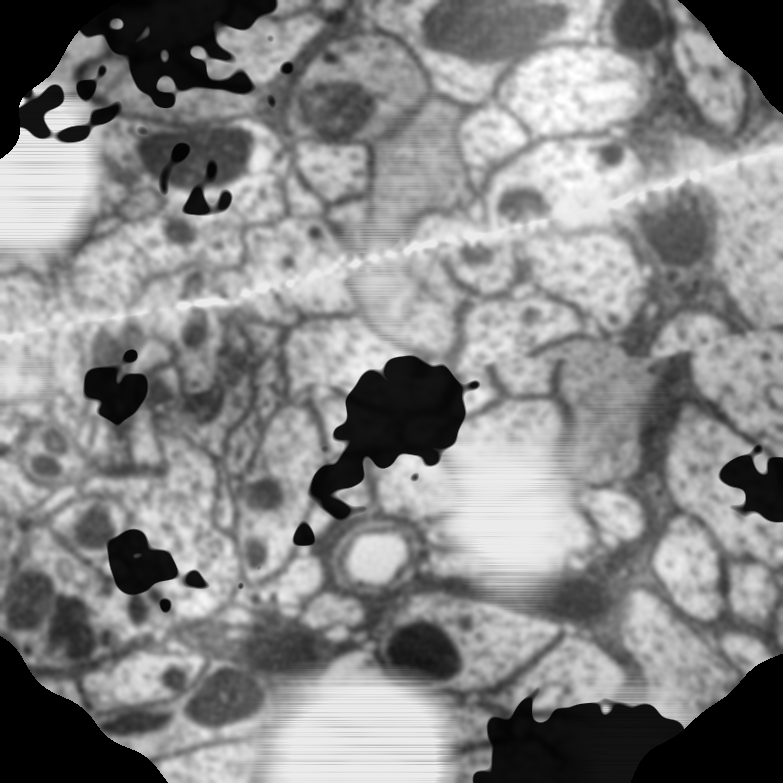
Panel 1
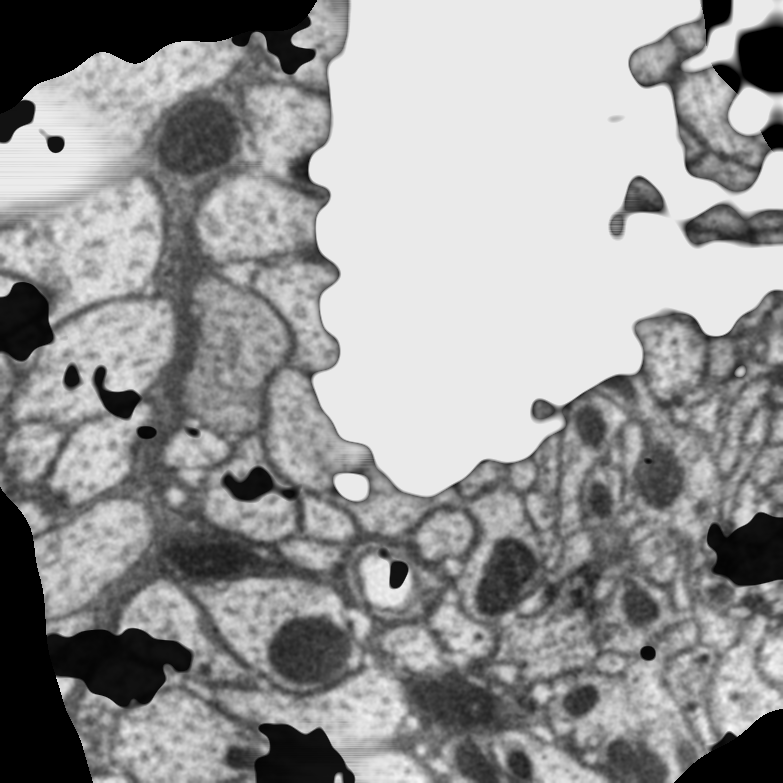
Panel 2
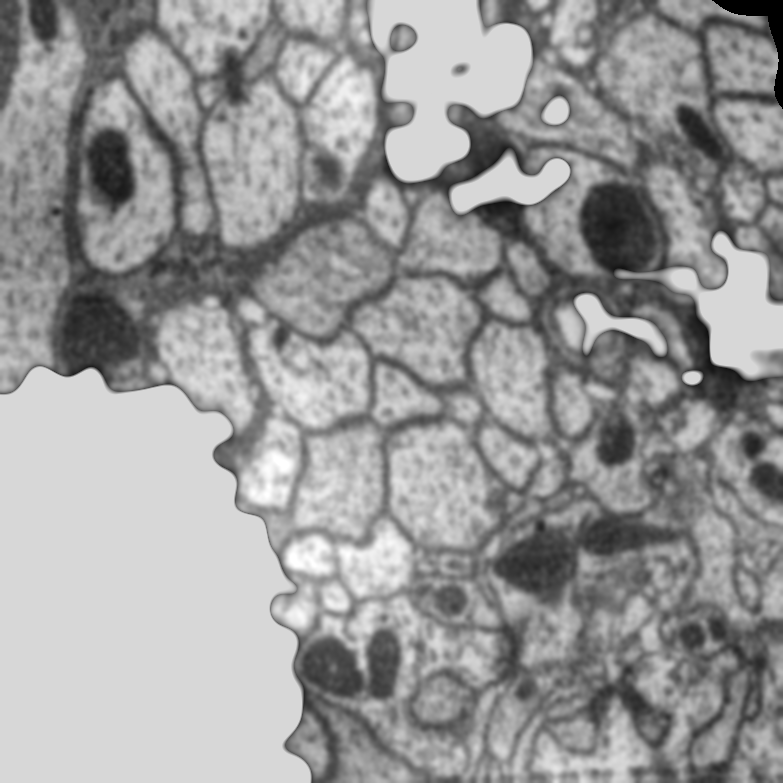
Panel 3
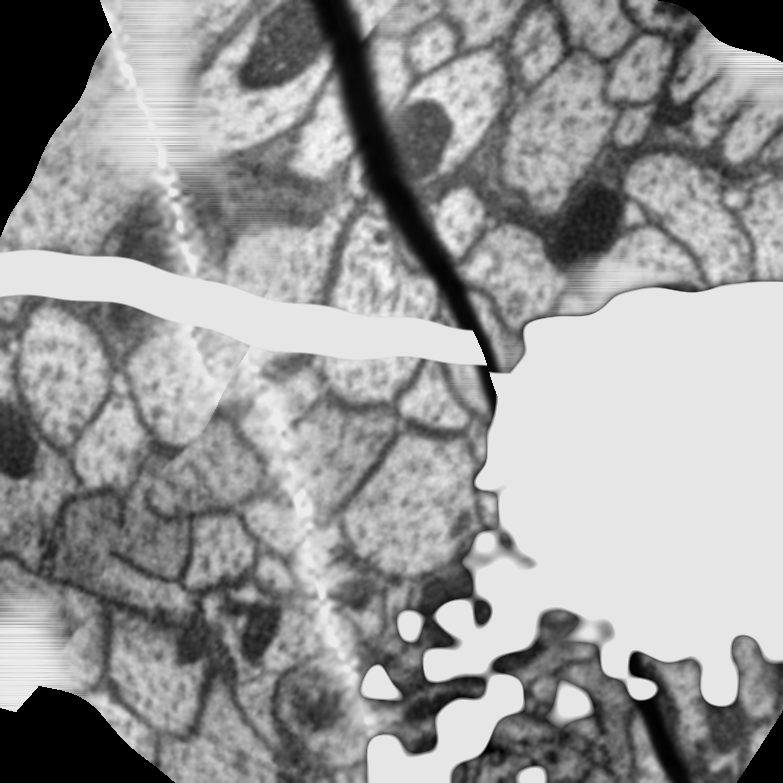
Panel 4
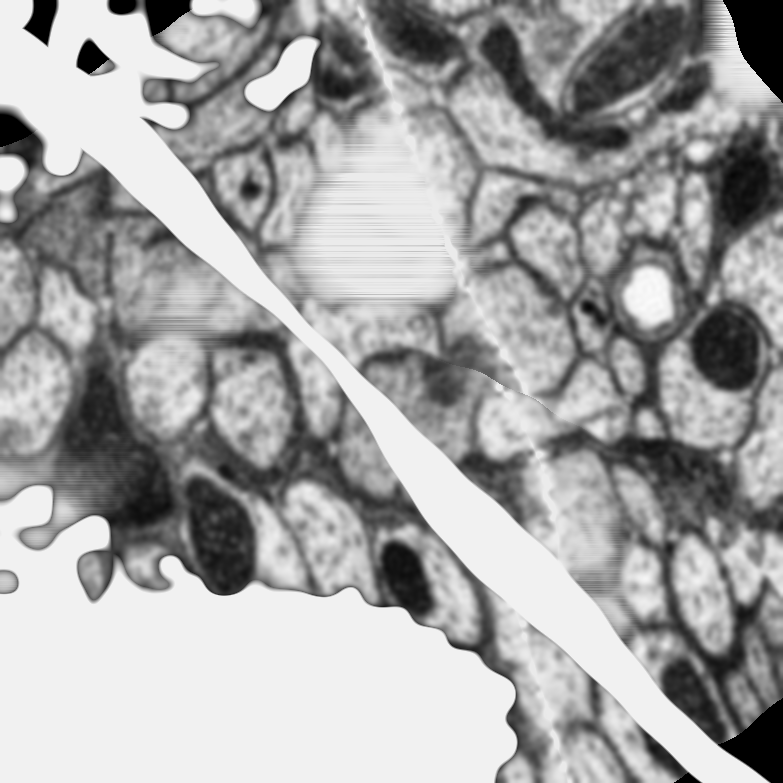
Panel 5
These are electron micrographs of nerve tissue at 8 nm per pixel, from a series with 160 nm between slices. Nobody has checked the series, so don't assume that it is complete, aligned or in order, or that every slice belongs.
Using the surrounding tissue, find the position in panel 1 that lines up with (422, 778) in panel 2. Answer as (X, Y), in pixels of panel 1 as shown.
(254, 738)

